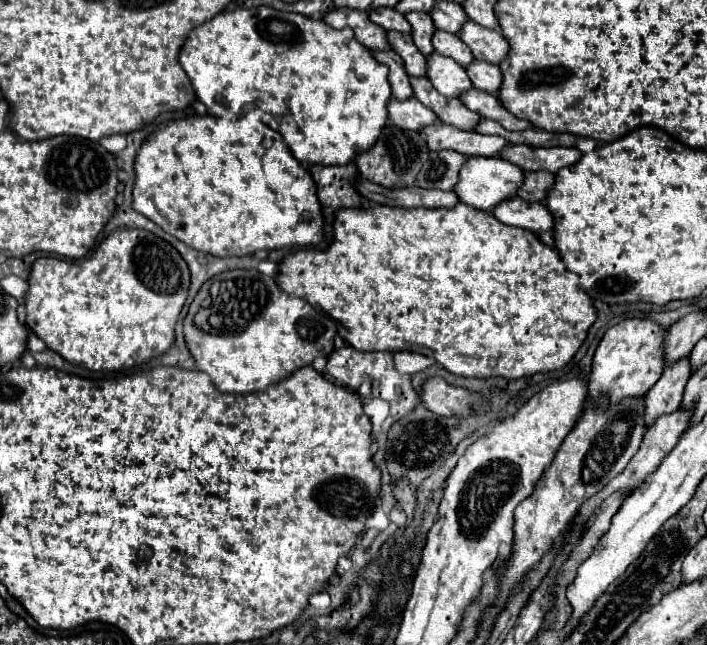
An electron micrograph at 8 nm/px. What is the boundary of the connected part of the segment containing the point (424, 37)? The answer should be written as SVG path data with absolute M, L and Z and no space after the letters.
M413 12L413 14L405 14L405 18L409 20L409 24L413 26L413 40L417 44L417 48L423 54L433 54L433 32L435 32L435 24L431 20L429 14L421 14L421 12Z

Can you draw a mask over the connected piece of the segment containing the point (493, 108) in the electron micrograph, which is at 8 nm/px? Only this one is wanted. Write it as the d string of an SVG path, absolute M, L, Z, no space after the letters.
M477 88L469 90L465 96L461 96L461 102L469 108L469 110L475 110L481 118L489 118L489 120L495 120L499 124L503 124L507 130L529 130L529 128L535 128L529 120L519 120L515 118L505 106L501 106L501 100L489 92L481 92Z

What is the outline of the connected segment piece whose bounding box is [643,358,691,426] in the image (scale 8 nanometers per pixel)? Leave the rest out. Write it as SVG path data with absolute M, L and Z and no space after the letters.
M683 358L677 364L665 366L661 378L657 384L649 390L645 396L645 426L651 426L659 416L671 414L679 410L681 398L683 398L683 388L691 376L689 370L689 360Z

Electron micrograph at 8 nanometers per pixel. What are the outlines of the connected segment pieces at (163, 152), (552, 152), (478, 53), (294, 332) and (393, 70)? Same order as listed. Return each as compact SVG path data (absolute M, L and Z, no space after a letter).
M207 114L163 124L137 152L135 176L133 208L195 250L227 258L249 256L259 250L307 248L323 240L325 218L309 168L297 162L281 134L255 114L241 118L215 118Z
M509 146L501 158L513 162L523 170L549 170L557 174L565 166L573 166L581 160L577 148L531 148L531 146Z
M471 20L461 28L459 38L473 50L477 60L489 64L501 64L509 56L509 42L503 38L501 32L477 26Z
M229 270L217 274L217 278L205 282L185 316L185 340L199 370L209 374L221 392L229 394L267 390L271 384L277 384L299 368L309 366L317 356L331 356L335 350L335 336L337 324L333 318L315 310L309 302L285 294L275 278L265 276L259 270Z
M385 50L385 52L373 52L373 56L389 66L389 82L393 86L393 98L395 100L407 100L413 96L413 86L409 80L409 74L405 74L405 66L403 60L397 56L397 52L393 50Z

